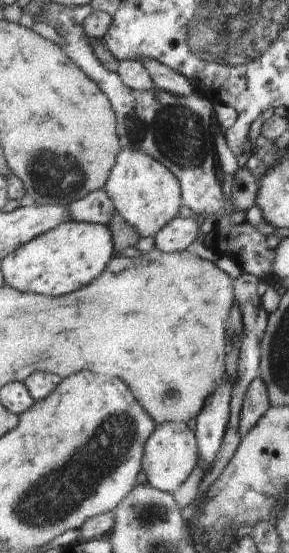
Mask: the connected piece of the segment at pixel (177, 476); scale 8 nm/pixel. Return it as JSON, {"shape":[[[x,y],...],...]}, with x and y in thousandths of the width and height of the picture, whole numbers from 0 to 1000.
{"shape":[[[578,763],[550,769],[550,778],[509,805],[498,850],[516,863],[516,875],[557,888],[606,893],[675,857],[696,834],[682,779],[657,776],[644,763]]]}

